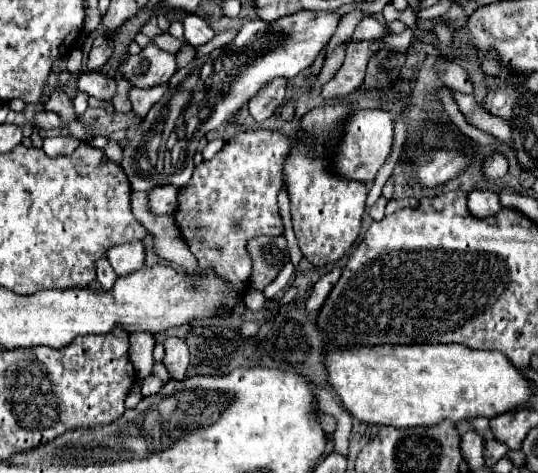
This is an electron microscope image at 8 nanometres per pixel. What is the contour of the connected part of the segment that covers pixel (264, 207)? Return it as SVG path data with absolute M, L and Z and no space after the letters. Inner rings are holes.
M239 132L225 142L213 160L201 162L189 184L179 192L175 220L185 242L199 260L199 266L213 268L241 292L245 292L251 274L251 260L245 250L247 240L259 234L283 234L277 194L283 188L283 158L289 148L291 138L281 132Z

